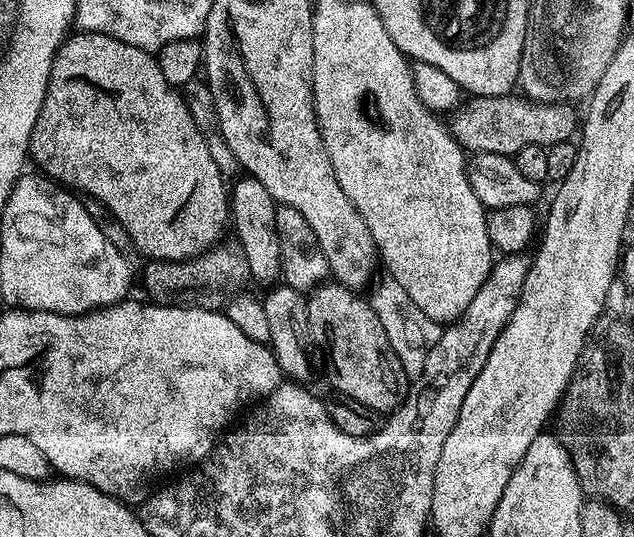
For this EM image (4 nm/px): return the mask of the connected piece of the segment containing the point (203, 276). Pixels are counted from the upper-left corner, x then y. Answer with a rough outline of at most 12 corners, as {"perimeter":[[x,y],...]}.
{"perimeter":[[214,247],[190,261],[149,261],[155,305],[226,308],[250,284],[247,259]]}

